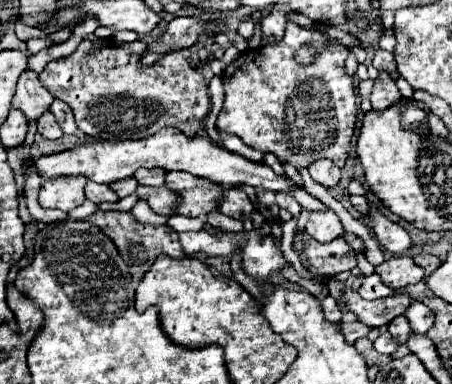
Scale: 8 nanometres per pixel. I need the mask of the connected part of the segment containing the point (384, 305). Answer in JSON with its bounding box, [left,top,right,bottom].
[343,279,413,327]

